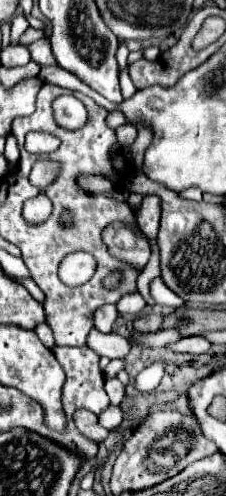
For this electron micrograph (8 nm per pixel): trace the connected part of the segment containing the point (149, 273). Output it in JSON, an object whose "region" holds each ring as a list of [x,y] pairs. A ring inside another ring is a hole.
{"region":[[[156,238],[149,239],[149,242],[151,246],[151,256],[148,263],[137,278],[137,288],[147,305],[155,305],[155,302],[150,295],[149,284],[154,278],[159,277],[161,274],[160,250]]]}

